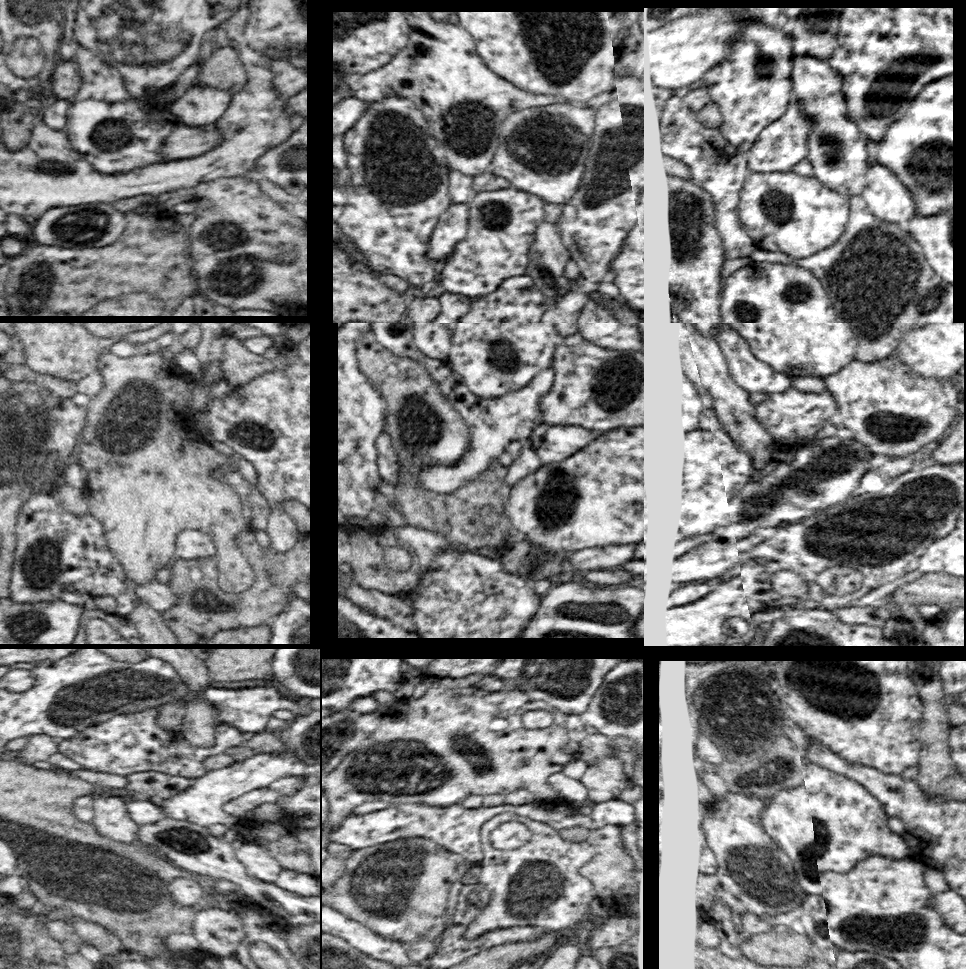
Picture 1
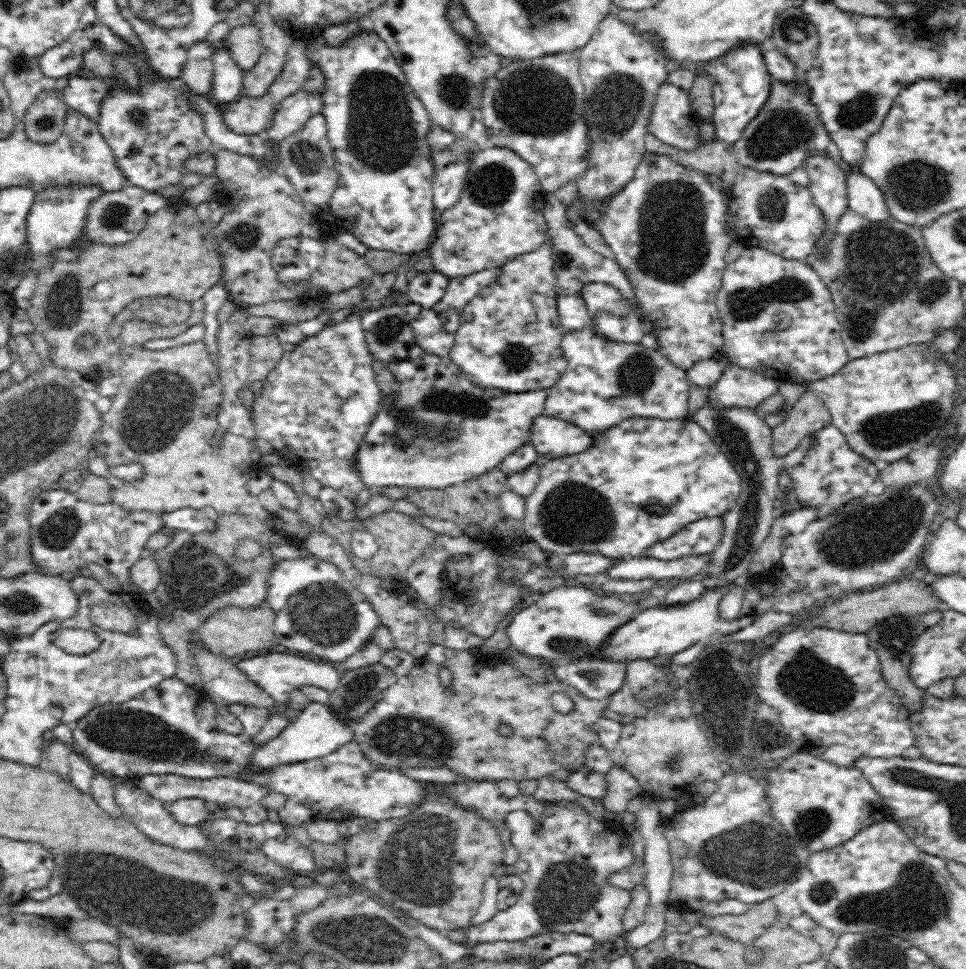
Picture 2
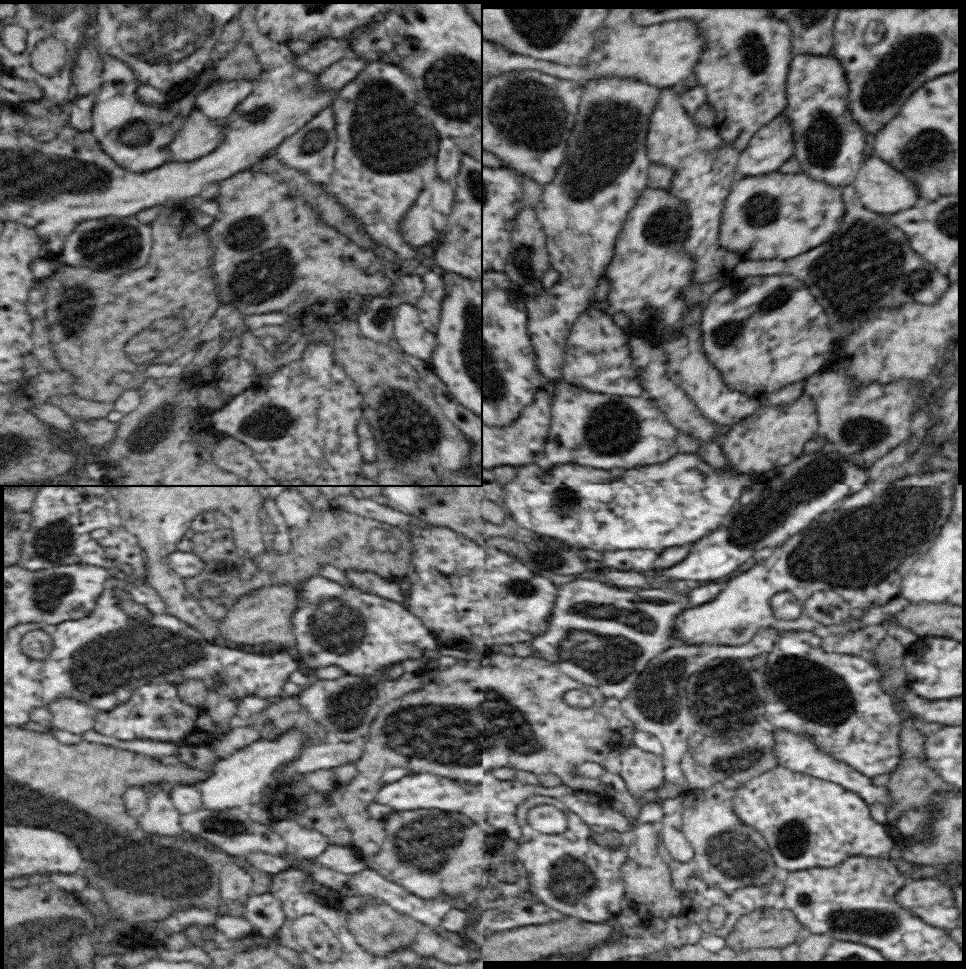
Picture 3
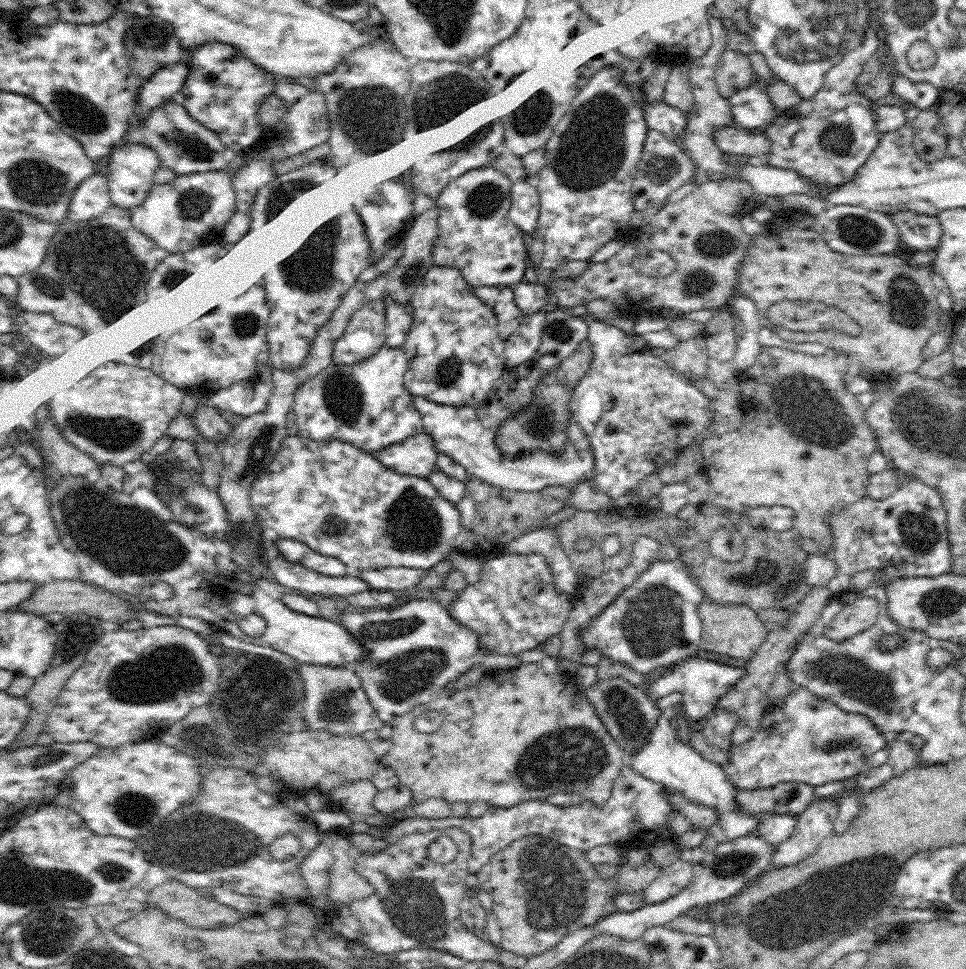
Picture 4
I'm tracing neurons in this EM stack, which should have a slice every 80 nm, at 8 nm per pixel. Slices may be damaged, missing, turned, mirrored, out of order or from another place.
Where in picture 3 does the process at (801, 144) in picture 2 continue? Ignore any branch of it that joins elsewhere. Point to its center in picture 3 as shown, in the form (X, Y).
(770, 148)

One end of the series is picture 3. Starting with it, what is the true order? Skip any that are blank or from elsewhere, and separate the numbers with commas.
3, 1, 4, 2

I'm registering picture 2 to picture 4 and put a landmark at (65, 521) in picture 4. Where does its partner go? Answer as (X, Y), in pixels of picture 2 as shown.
(927, 519)

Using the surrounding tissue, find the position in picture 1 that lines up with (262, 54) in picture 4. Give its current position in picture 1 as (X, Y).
(723, 53)

